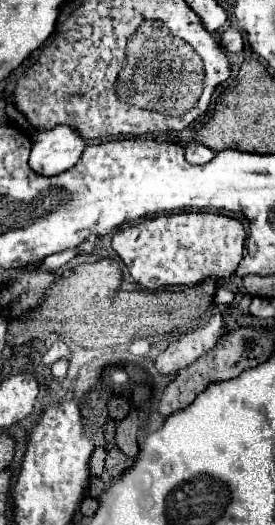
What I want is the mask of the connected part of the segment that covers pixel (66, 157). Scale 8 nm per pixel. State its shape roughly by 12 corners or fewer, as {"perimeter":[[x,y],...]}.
{"perimeter":[[68,125],[32,135],[28,165],[38,175],[74,167],[86,143]]}

